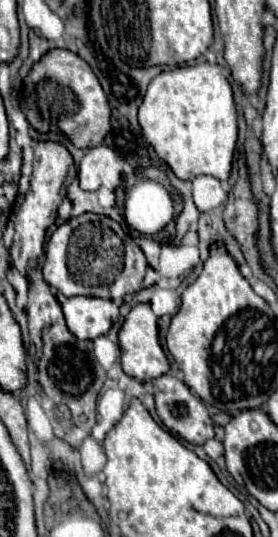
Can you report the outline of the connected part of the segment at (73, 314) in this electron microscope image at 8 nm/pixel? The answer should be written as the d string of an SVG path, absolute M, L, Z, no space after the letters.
M74 296L62 306L68 330L78 340L94 340L108 334L119 318L119 307L109 299Z

